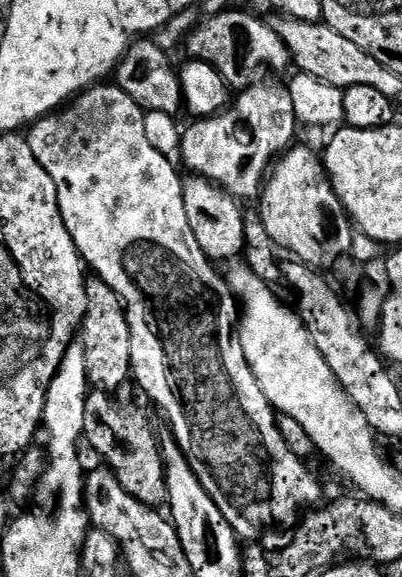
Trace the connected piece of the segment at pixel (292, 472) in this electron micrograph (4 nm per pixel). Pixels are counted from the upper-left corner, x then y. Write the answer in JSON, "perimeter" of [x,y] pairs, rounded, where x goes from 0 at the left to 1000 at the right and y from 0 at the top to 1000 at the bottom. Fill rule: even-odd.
{"perimeter":[[[251,142],[231,151],[211,153],[197,166],[177,177],[162,179],[147,191],[102,201],[87,215],[67,224],[65,241],[75,260],[85,260],[85,274],[104,281],[104,295],[134,308],[144,329],[144,357],[154,371],[154,385],[164,385],[164,399],[174,399],[174,412],[184,412],[184,426],[199,435],[199,447],[221,466],[229,464],[236,477],[308,527],[308,539],[318,544],[318,563],[323,565],[323,614],[328,615],[328,652],[348,664],[348,672],[408,712],[418,726],[425,754],[435,756],[443,773],[455,780],[458,792],[473,801],[493,835],[532,863],[542,884],[552,884],[552,898],[572,905],[577,917],[587,920],[600,938],[637,939],[654,925],[657,915],[674,908],[706,908],[744,880],[764,882],[799,872],[796,839],[786,834],[781,820],[766,813],[769,806],[744,797],[716,771],[716,761],[694,745],[689,728],[692,716],[664,693],[662,683],[652,683],[652,669],[642,669],[642,655],[632,655],[632,641],[622,638],[622,627],[612,624],[612,614],[602,607],[592,563],[602,546],[592,532],[592,522],[567,499],[567,487],[555,477],[537,473],[540,459],[517,449],[517,444],[493,426],[493,412],[483,412],[483,399],[473,399],[473,385],[463,378],[463,350],[453,350],[453,329],[458,319],[450,300],[438,300],[438,291],[425,284],[410,265],[383,260],[373,239],[363,239],[363,196],[356,187],[323,170],[286,144]]]}

